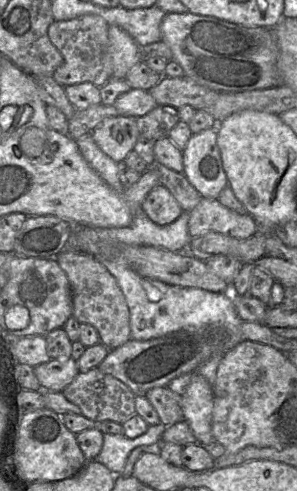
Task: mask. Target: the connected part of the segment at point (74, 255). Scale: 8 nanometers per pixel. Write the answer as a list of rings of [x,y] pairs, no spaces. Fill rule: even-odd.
[[[64,249],[57,255],[62,270],[66,273],[72,289],[73,313],[80,324],[90,324],[97,329],[100,343],[114,350],[131,339],[130,311],[125,296],[115,277],[90,254]]]

